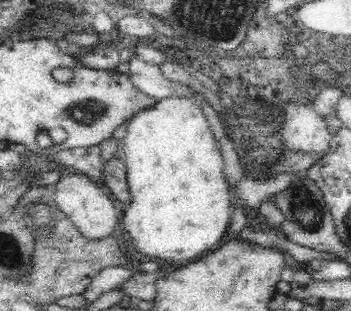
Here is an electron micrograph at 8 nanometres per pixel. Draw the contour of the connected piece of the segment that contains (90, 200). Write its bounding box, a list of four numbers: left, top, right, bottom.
[53,173,118,241]

